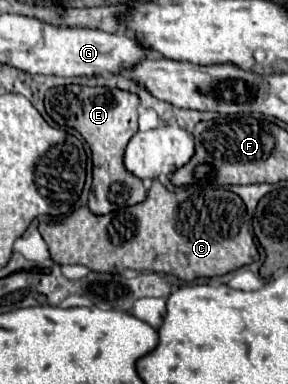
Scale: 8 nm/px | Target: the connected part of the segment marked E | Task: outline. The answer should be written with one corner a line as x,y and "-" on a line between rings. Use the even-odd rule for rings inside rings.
66,85
54,87
46,91
44,105
50,117
62,117
68,127
80,131
80,135
88,141
92,149
92,163
94,163
94,179
92,191
88,197
88,207
96,215
106,215
120,207
130,207
142,203
146,199
146,189
138,177
126,171
122,157
126,143
138,131
138,95
120,89
108,87
80,87
80,85

